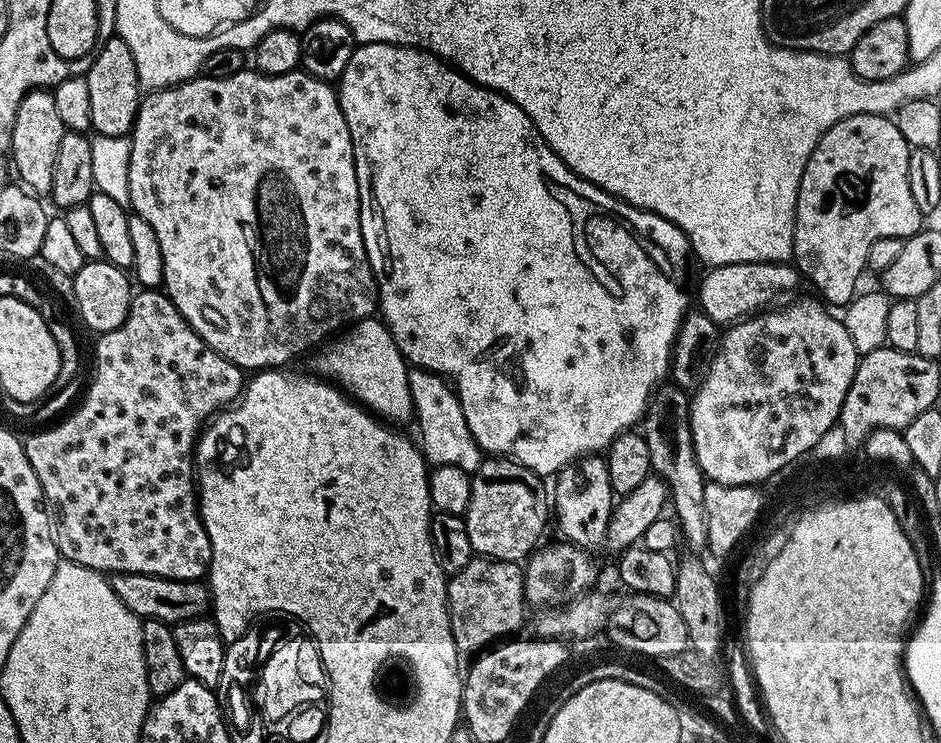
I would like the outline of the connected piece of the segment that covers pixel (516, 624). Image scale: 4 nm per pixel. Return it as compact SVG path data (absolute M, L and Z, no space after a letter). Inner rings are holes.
M473 558L463 570L455 573L448 580L448 616L452 619L452 637L456 643L457 653L476 654L509 634L519 633L516 631L524 624L524 608L526 609L524 569L519 563L511 564L505 560Z

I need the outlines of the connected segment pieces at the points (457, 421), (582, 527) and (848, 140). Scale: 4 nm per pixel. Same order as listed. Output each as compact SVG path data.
M418 367L409 371L408 381L414 424L420 427L418 447L424 453L425 460L435 467L452 466L469 474L476 472L482 453L476 439L470 434L470 426L466 426L466 414L462 414L460 396L452 393L453 385L445 377Z
M593 454L583 457L578 465L557 475L552 486L552 506L558 518L558 528L565 541L577 548L593 550L607 541L609 518L615 507L616 494L612 491L607 461Z
M854 114L842 118L830 126L830 130L826 130L814 146L798 186L792 251L801 277L807 283L809 280L829 305L847 306L852 303L858 292L856 283L866 272L867 255L874 242L895 236L907 238L921 231L922 214L914 202L914 194L910 194L908 181L909 151L910 142L902 136L895 119L874 114Z

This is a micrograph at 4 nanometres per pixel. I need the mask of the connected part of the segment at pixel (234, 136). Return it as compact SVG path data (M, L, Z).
M243 70L226 78L200 74L171 88L149 91L141 99L130 139L128 189L131 211L146 218L158 238L164 271L163 291L174 302L178 314L186 318L186 322L200 335L202 342L210 346L210 350L218 350L222 358L245 370L280 370L291 365L288 363L295 356L302 355L307 348L322 343L331 332L339 333L345 326L355 324L357 320L369 319L377 311L376 273L362 234L360 187L350 126L346 126L337 89L329 81L314 78L303 70L277 76Z

